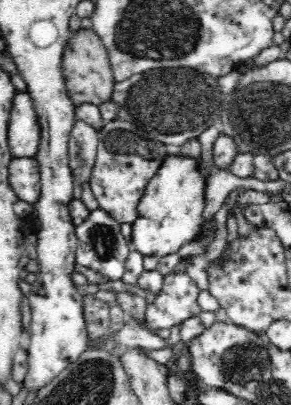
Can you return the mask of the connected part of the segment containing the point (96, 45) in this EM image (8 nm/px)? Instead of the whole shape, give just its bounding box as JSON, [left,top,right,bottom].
[62,28,115,106]

